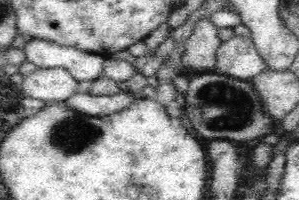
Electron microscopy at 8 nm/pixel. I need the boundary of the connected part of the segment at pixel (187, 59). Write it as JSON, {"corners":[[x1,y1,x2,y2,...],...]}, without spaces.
{"corners":[[209,18,197,21,183,46,181,70,199,73,214,72,214,52,222,43,217,37,218,28]]}

